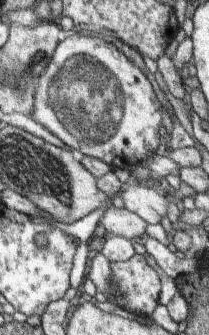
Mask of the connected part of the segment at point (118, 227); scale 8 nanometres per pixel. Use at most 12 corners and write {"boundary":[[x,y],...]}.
{"boundary":[[111,204],[99,219],[106,236],[131,241],[148,224],[139,215]]}

